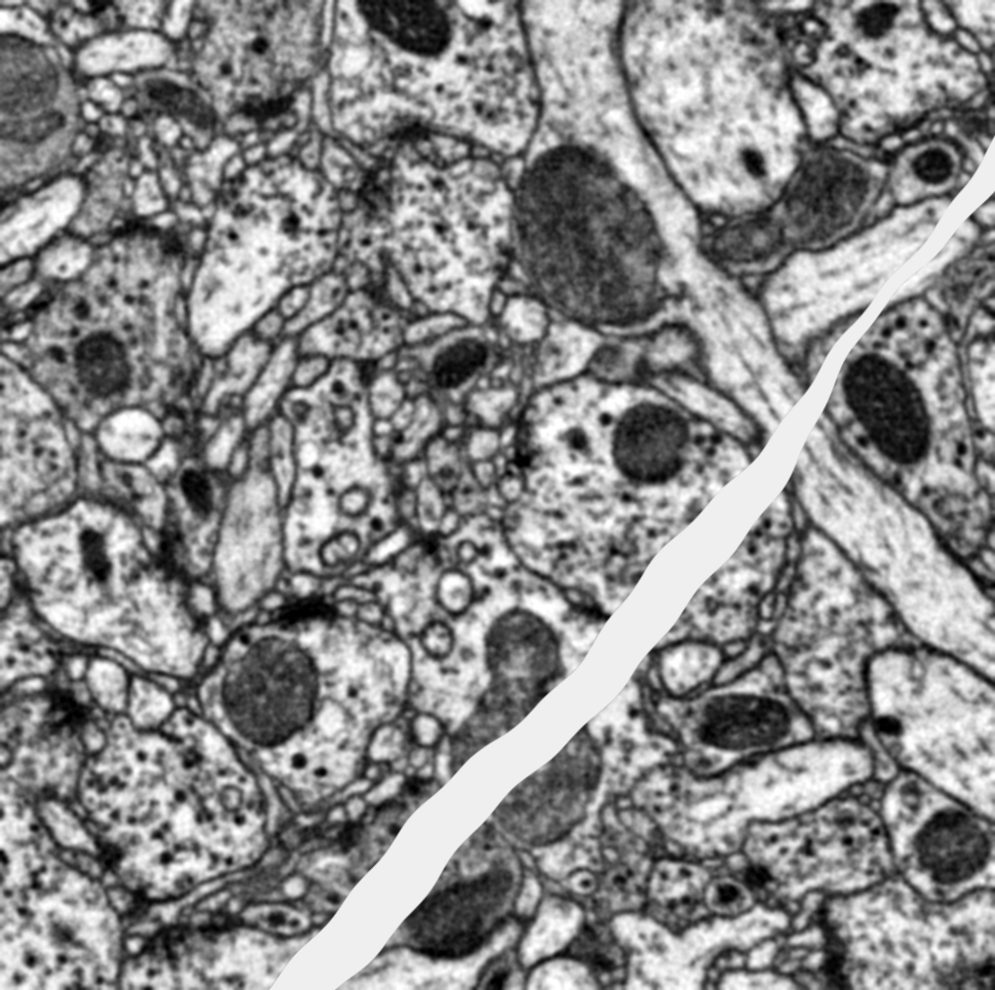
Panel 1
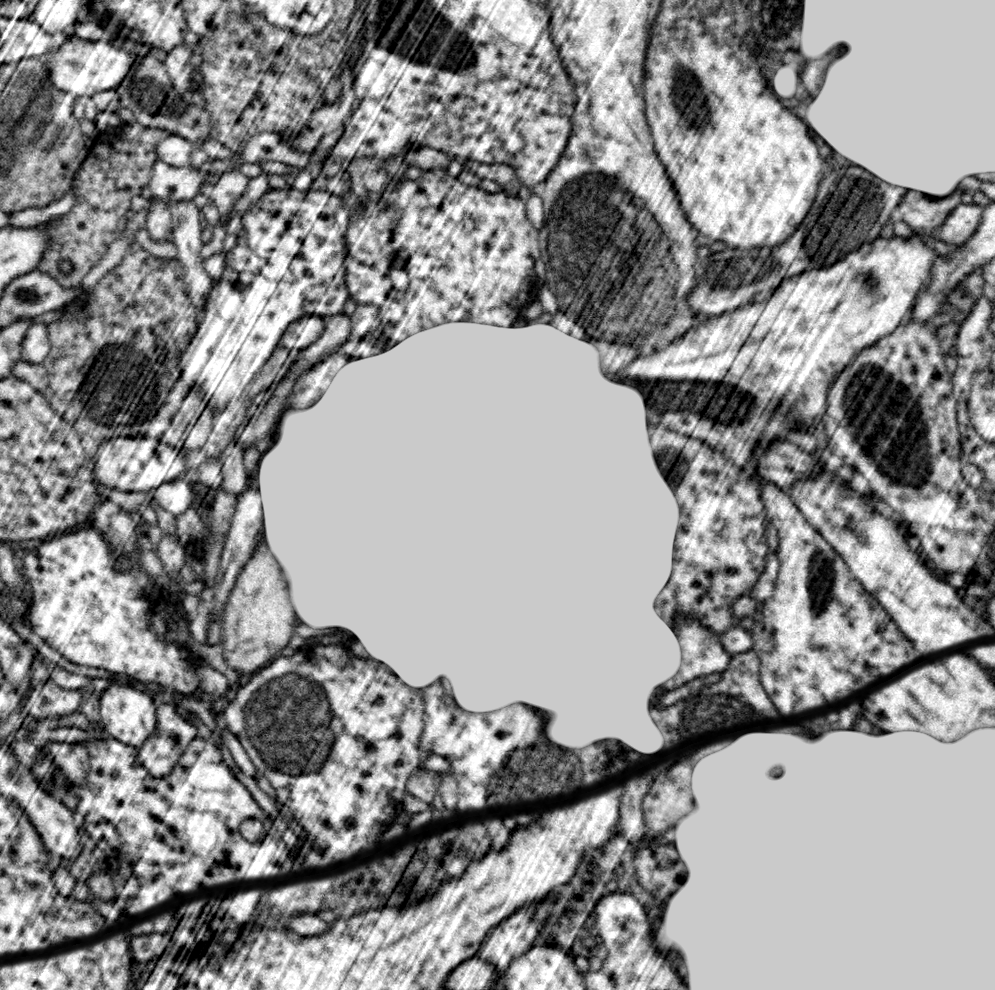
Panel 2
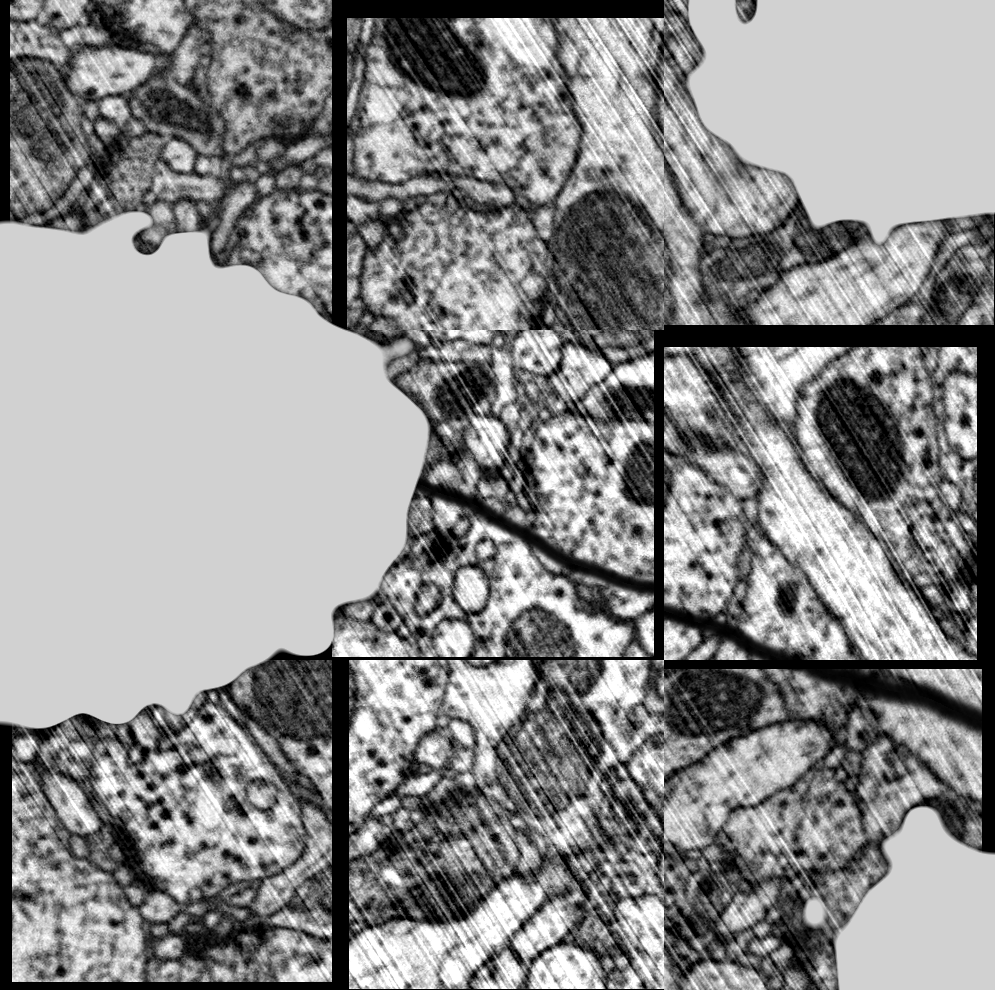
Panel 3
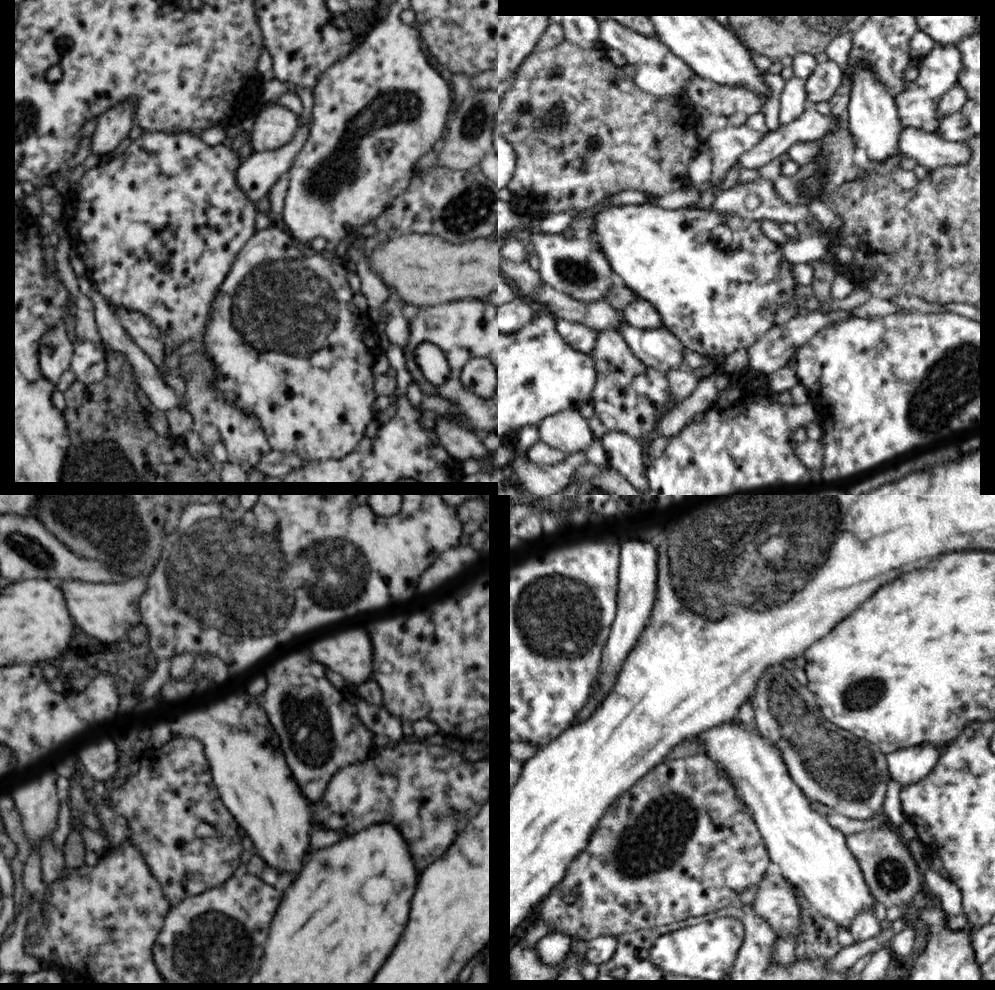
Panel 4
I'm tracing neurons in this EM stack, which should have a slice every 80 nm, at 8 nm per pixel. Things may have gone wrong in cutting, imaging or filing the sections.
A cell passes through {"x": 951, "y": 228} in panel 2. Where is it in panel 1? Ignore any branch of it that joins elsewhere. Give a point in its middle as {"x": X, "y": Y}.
{"x": 993, "y": 213}

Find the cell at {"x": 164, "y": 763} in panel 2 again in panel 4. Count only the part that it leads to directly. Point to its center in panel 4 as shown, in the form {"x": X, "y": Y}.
{"x": 255, "y": 176}

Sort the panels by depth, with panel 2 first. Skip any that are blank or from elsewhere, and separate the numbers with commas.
2, 3, 1, 4

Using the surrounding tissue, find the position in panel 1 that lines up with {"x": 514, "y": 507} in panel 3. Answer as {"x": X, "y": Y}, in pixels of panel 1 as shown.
{"x": 510, "y": 475}

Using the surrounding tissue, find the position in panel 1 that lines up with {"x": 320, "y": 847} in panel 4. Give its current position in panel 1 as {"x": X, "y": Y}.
{"x": 869, "y": 725}

